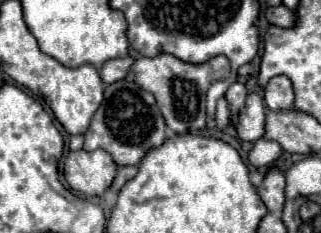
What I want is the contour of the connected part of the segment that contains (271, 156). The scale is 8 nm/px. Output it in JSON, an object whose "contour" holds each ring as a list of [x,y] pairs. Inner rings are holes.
{"contour":[[[259,138],[253,150],[249,152],[249,162],[255,168],[271,168],[277,162],[277,158],[281,158],[281,154],[283,154],[283,148],[277,142]]]}

